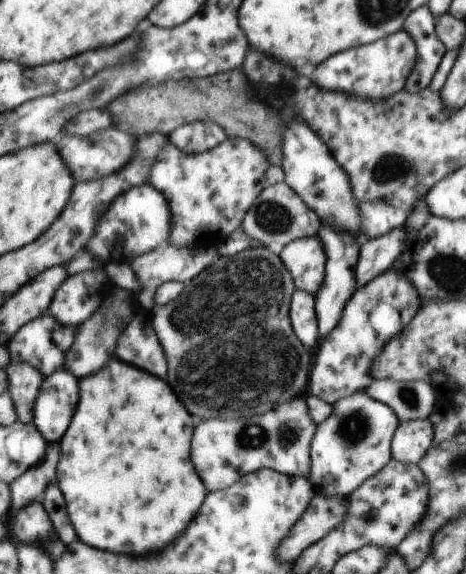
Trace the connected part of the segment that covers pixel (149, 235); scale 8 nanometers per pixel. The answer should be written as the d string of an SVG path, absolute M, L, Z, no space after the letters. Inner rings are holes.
M150 184L135 186L113 200L113 203L105 210L101 219L97 222L96 232L94 236L90 236L90 240L84 249L88 249L91 252L91 256L94 255L95 259L101 262L102 267L107 266L110 262L130 263L133 256L136 258L163 243L168 243L172 227L173 216L168 199L165 199L164 194Z

